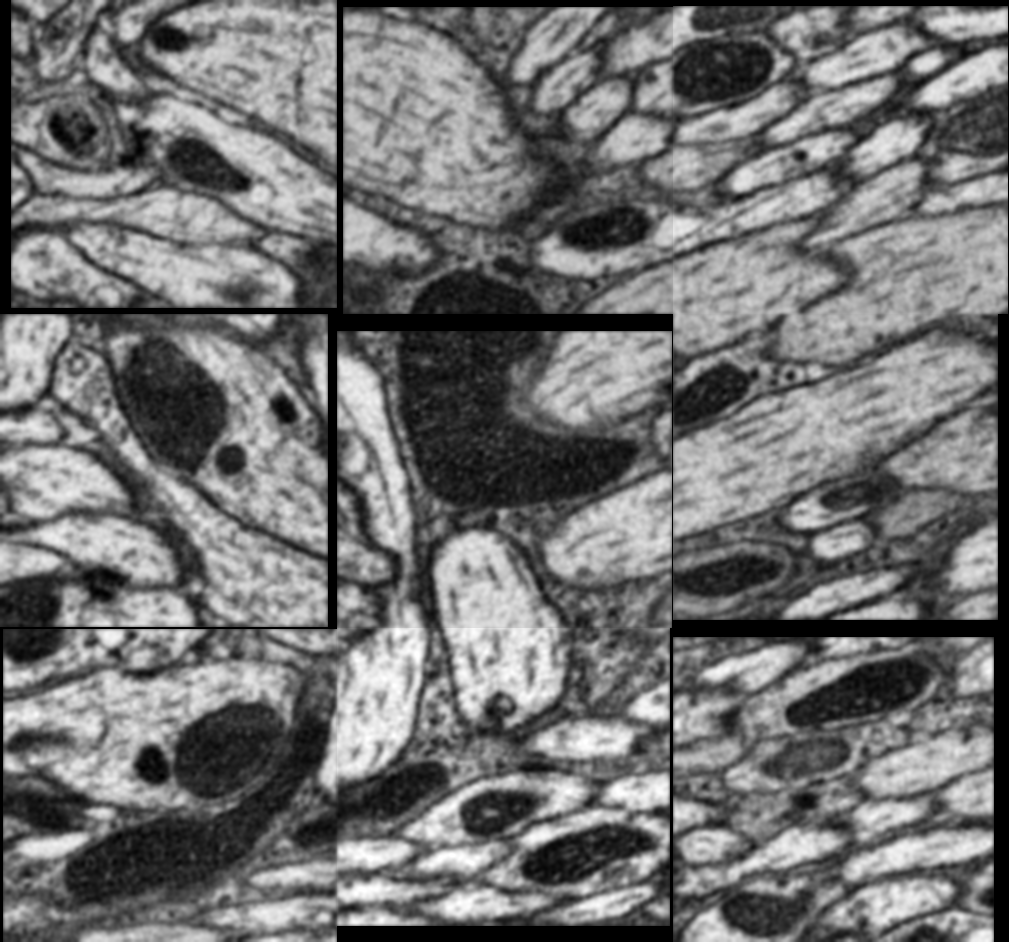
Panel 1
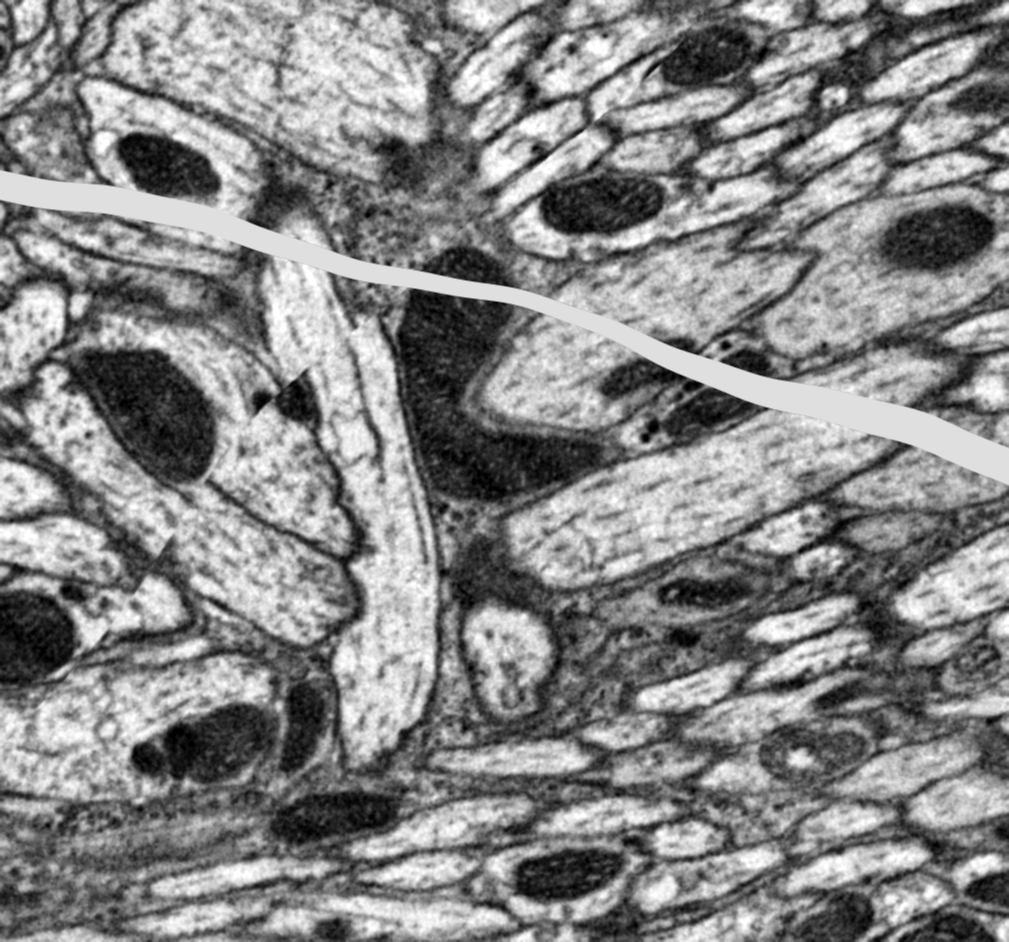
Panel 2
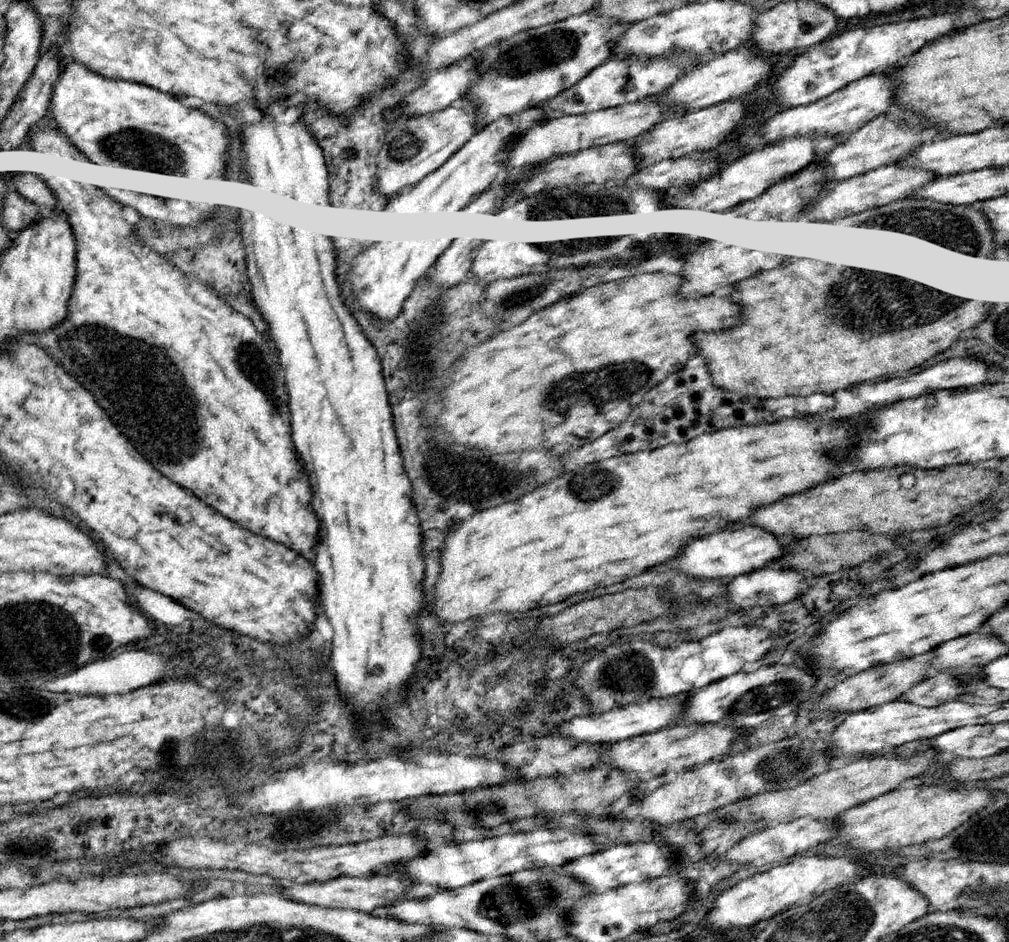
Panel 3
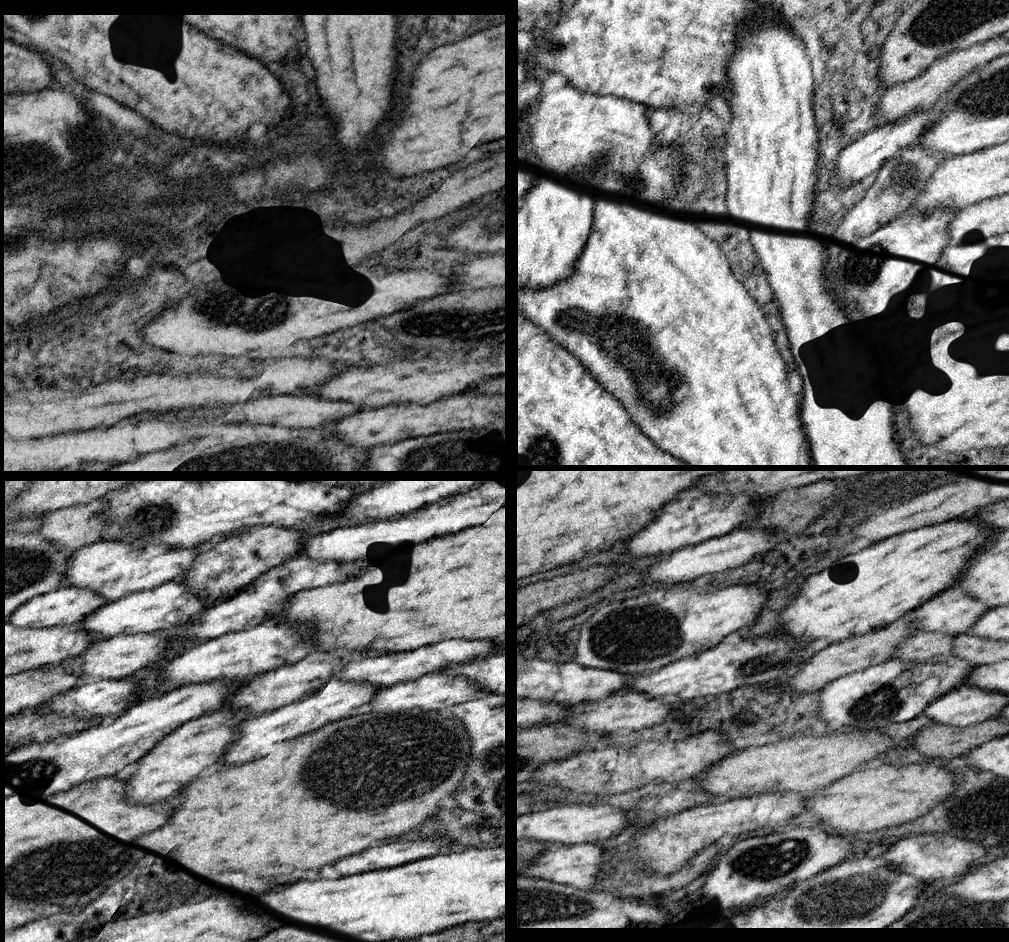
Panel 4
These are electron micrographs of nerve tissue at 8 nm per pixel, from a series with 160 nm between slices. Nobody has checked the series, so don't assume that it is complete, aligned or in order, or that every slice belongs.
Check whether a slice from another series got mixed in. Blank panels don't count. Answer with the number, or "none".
none

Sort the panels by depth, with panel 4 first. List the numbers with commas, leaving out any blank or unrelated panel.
4, 3, 2, 1

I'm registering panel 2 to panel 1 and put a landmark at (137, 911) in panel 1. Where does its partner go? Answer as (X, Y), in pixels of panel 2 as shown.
(141, 912)

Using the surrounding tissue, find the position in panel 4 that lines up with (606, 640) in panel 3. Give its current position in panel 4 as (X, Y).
(629, 598)

